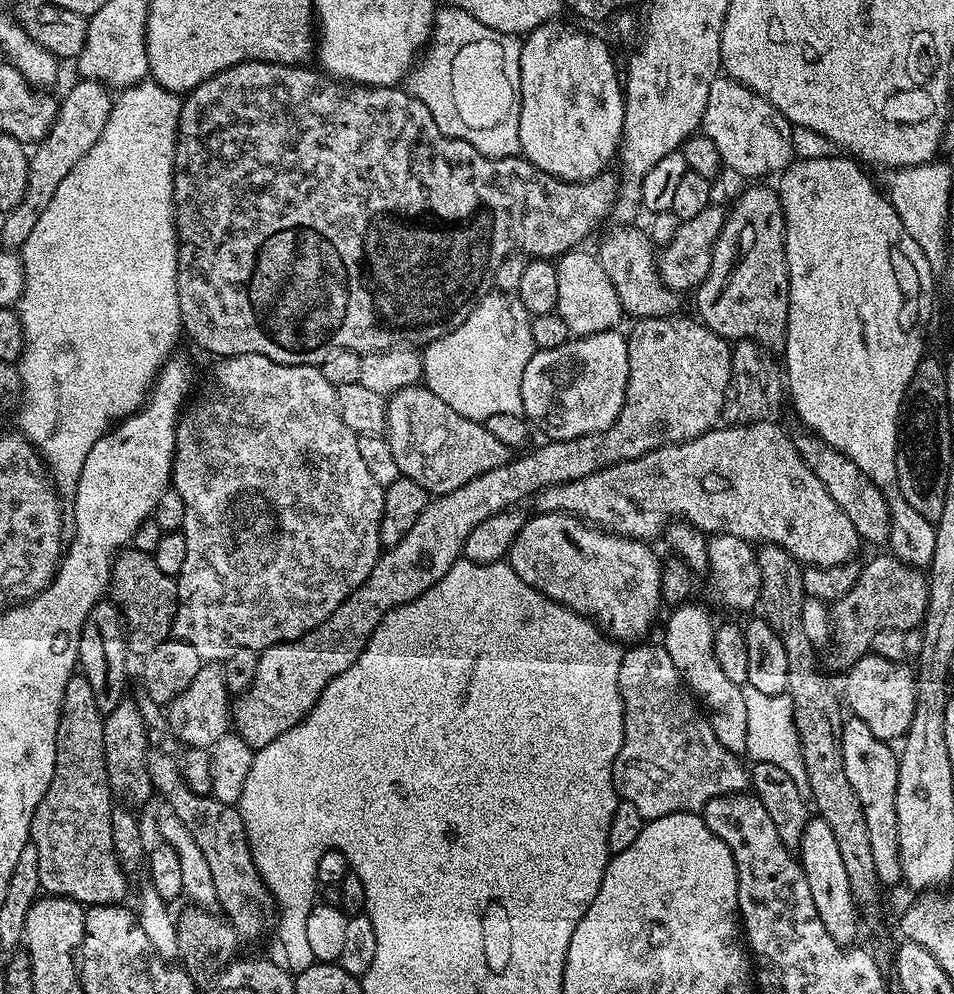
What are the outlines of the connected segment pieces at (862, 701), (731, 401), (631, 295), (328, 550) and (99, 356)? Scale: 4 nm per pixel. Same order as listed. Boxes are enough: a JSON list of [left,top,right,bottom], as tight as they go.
[[842,654,916,741],[723,340,786,425],[598,226,681,318],[171,354,385,662],[18,78,182,494]]

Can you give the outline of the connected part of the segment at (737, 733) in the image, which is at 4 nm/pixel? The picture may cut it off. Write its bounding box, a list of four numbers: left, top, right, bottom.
[662,610,744,749]

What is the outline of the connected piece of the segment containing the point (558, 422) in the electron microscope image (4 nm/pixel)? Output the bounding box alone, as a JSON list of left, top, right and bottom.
[522,330,629,440]

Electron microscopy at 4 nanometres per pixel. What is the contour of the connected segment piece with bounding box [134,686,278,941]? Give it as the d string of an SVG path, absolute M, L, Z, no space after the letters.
M143 686L136 688L134 699L146 726L146 762L155 795L161 796L168 803L167 811L186 826L202 850L203 857L210 866L211 877L214 878L219 911L232 925L241 941L256 940L259 936L266 935L271 928L273 931L278 924L276 900L256 869L252 848L248 844L248 835L244 829L245 824L239 811L233 805L218 802L211 794L194 794L190 786L186 786L180 770L182 745L170 730L165 709L156 704L154 698L150 698L150 694L146 694Z

